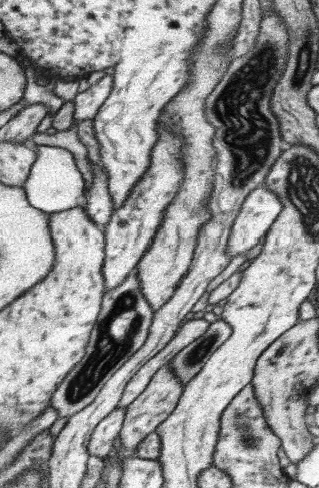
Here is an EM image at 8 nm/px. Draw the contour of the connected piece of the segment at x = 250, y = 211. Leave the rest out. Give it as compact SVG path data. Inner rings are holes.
M266 183L255 187L243 201L239 215L235 220L235 224L231 227L231 236L229 236L229 246L227 253L232 257L248 253L255 248L261 238L265 237L269 231L269 227L273 225L277 216L282 212L282 205L279 197L266 187Z

